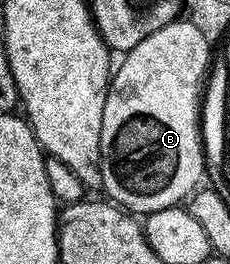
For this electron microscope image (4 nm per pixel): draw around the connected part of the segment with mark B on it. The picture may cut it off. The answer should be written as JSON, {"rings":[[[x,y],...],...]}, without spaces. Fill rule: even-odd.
{"rings":[[[176,21],[157,29],[157,33],[145,37],[141,45],[122,56],[123,64],[114,68],[111,81],[107,84],[105,113],[101,117],[99,168],[102,190],[107,191],[106,198],[110,202],[146,217],[157,209],[180,206],[204,182],[201,88],[209,71],[211,53],[209,42],[195,24]]]}

